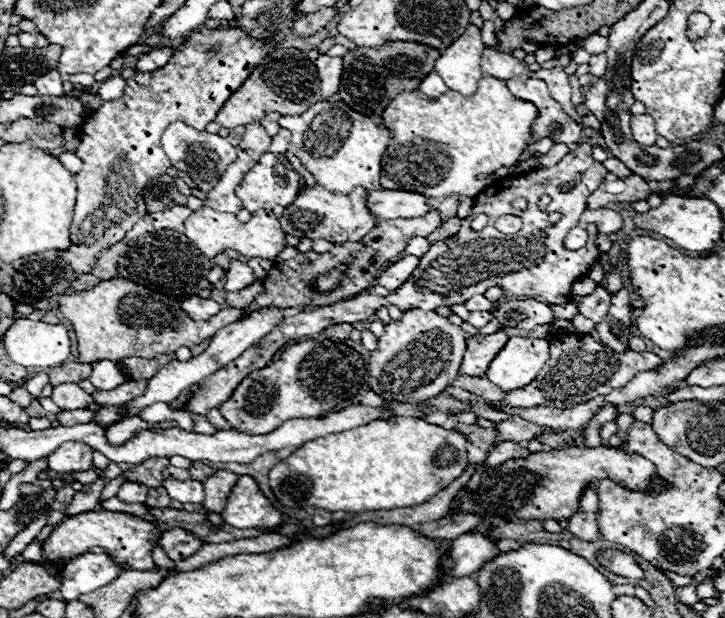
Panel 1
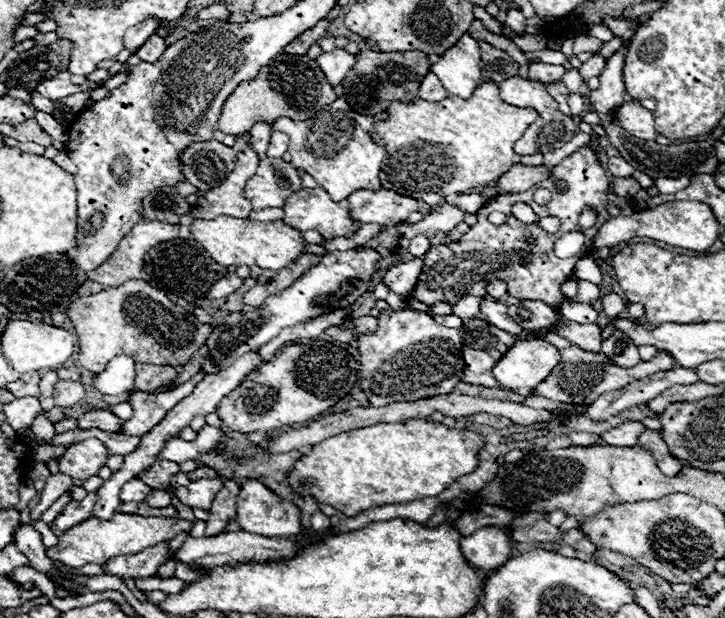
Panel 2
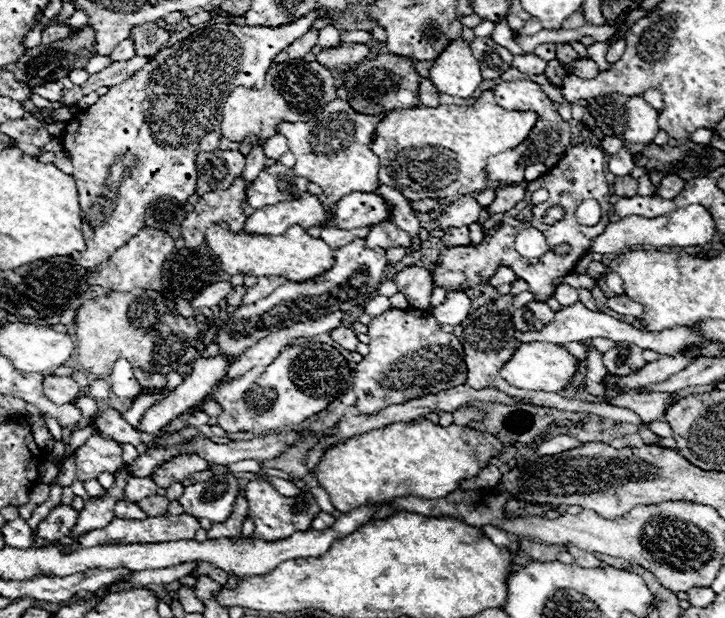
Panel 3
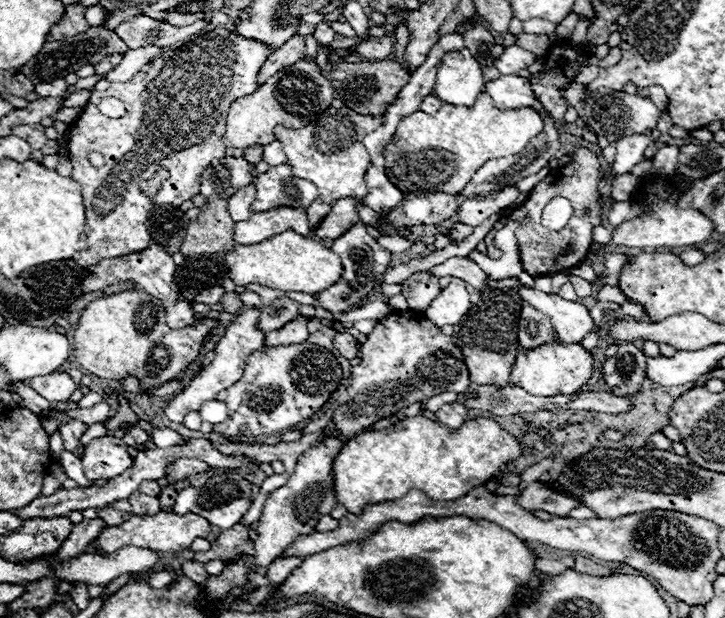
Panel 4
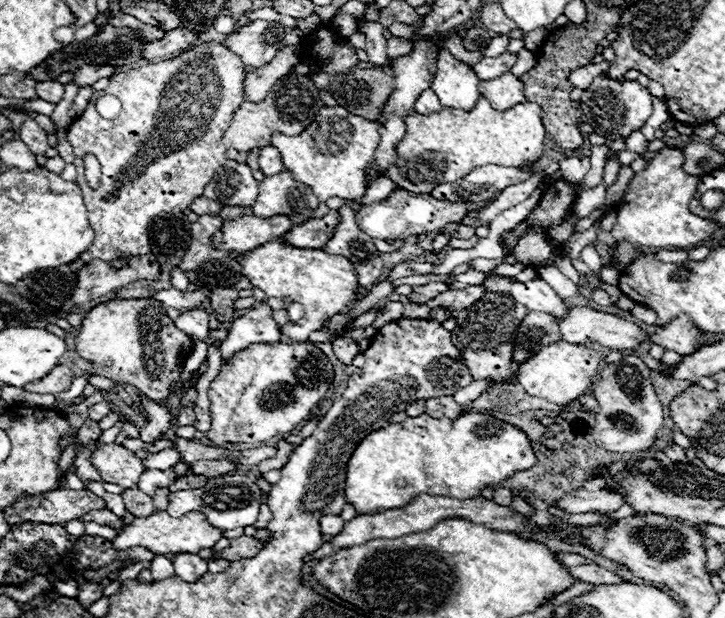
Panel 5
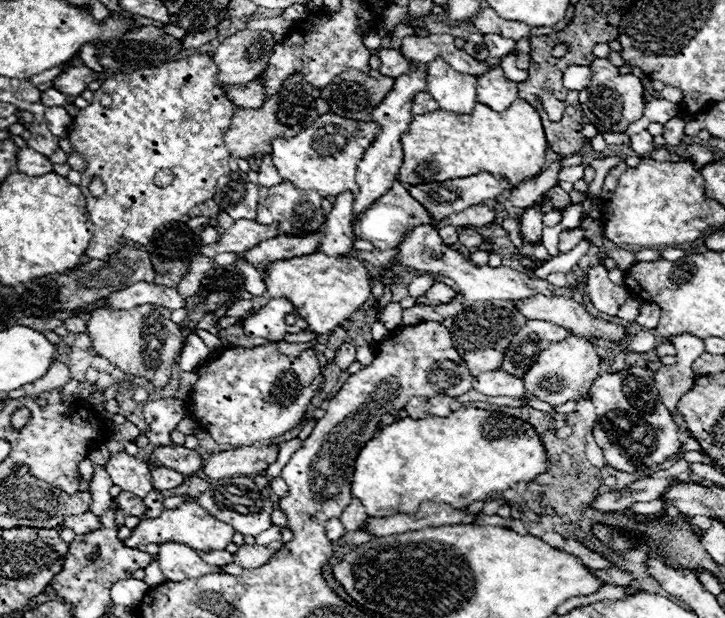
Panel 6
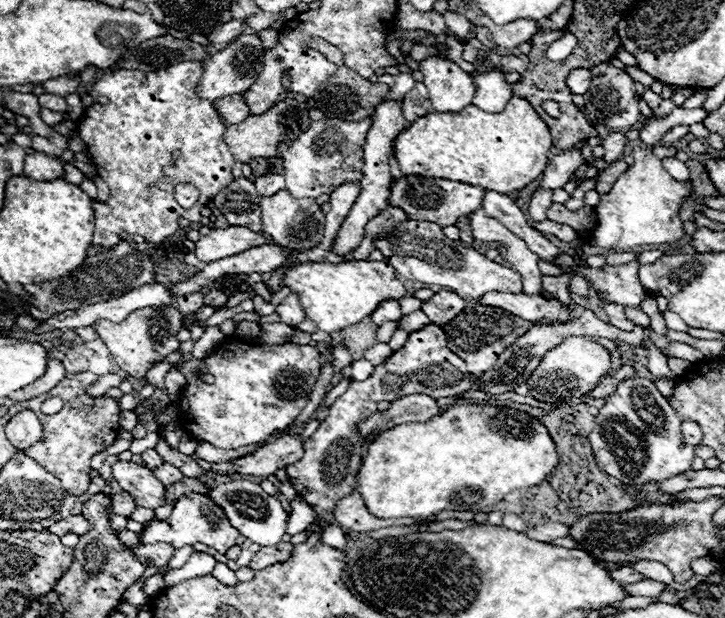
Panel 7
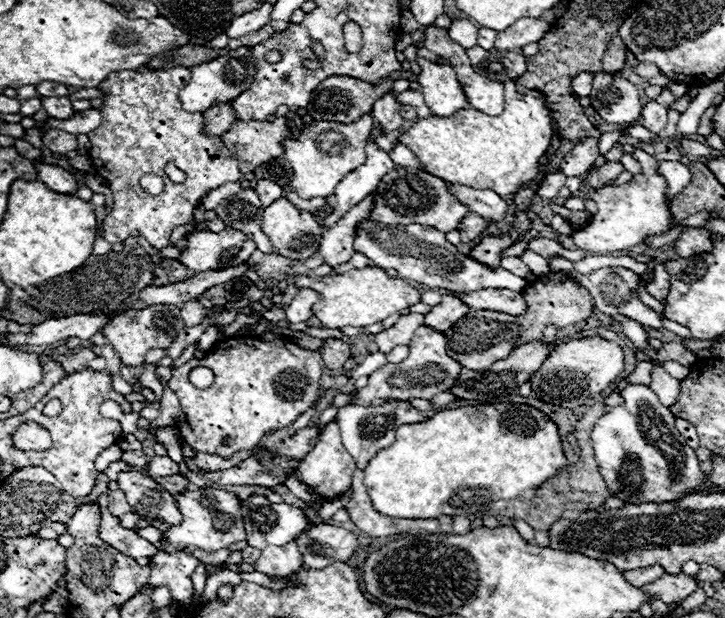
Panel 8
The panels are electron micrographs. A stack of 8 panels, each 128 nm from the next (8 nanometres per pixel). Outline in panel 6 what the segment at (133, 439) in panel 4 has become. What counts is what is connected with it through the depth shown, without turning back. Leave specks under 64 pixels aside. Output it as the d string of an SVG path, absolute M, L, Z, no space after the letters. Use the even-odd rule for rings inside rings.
M148 400L144 404L144 418L148 424L146 438L152 446L168 446L174 444L170 440L170 432L180 424L180 420L186 416L184 400Z

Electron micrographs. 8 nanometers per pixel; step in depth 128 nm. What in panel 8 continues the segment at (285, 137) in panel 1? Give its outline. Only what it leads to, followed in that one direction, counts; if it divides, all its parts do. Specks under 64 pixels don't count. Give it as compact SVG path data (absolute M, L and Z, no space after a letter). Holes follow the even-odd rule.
M260 180L258 184L256 184L256 188L254 188L258 194L260 194L260 200L262 200L262 206L268 206L268 204L272 204L276 198L280 198L282 196L282 192L284 192L284 188L282 186L278 186L276 182L272 182L272 180Z

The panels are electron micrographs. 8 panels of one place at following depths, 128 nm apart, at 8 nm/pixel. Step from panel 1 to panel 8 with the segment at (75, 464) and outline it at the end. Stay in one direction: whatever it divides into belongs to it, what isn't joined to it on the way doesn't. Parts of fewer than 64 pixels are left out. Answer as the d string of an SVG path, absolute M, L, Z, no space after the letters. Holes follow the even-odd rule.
M126 470L118 474L118 486L126 494L132 512L140 518L164 518L168 526L180 524L182 514L176 506L174 496L164 490L158 482L138 470Z

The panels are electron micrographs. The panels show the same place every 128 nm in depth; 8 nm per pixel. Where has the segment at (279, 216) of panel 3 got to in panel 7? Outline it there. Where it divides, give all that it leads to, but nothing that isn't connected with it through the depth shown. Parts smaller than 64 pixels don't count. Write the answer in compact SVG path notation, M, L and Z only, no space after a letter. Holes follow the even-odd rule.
M228 226L224 230L216 228L208 236L200 236L200 240L196 242L196 258L200 262L214 262L240 254L254 246L262 246L266 242L268 238L264 234L254 232L246 226Z

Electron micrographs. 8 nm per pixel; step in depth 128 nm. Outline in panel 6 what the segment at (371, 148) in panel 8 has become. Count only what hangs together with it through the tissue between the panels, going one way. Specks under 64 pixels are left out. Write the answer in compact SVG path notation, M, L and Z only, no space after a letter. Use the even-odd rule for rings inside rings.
M338 194L334 208L330 216L324 222L324 238L320 244L320 250L326 256L334 254L352 254L354 242L358 240L352 228L352 206L354 206L354 196L352 194Z

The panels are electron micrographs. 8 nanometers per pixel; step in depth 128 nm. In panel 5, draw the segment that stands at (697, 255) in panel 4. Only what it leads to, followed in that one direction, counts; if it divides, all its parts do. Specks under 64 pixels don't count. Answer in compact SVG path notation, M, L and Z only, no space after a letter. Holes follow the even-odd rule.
M660 250L656 256L662 262L686 262L688 260L688 252L686 250Z

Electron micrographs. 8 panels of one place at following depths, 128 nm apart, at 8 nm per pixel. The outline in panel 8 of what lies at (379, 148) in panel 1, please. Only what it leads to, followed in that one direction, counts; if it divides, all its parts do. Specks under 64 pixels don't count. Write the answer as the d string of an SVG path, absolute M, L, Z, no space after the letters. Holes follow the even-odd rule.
M364 114L360 122L340 124L340 122L310 122L296 140L284 140L284 158L292 164L292 192L300 198L310 200L316 196L328 198L334 194L334 188L346 178L346 174L354 172L366 160L366 142L370 130L374 128L374 118Z

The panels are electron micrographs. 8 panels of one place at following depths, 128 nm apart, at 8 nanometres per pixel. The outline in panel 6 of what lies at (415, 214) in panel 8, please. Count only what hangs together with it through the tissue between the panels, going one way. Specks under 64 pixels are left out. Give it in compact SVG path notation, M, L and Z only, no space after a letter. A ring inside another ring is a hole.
M478 172L466 178L456 178L456 180L446 180L446 182L432 182L432 184L420 184L420 186L406 186L412 194L412 198L420 200L424 204L424 208L436 218L446 218L452 212L460 212L468 206L476 206L476 204L484 204L488 200L494 200L498 194L502 194L504 190L512 190L514 186L498 174L490 174L490 172Z

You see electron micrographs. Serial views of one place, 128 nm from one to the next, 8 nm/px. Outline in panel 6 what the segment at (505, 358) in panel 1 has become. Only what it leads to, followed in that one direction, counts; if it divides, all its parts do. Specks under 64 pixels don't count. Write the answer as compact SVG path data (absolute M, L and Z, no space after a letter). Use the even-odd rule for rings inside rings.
M568 336L562 342L550 344L538 360L530 366L530 370L524 374L524 390L532 396L536 396L542 402L548 402L552 406L560 406L568 400L578 400L580 396L588 394L590 384L600 376L600 356L596 354L594 346L578 336Z

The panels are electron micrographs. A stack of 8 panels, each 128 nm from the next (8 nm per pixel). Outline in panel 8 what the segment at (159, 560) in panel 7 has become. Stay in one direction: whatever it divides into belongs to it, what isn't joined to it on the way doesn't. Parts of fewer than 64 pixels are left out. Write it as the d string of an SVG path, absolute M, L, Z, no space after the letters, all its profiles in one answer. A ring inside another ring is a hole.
M108 493L100 496L98 500L99 507L102 514L102 522L100 522L100 538L104 538L104 542L108 542L110 546L114 546L116 550L120 550L126 556L132 558L150 558L154 554L158 554L158 548L154 544L150 544L148 540L140 538L134 530L122 528L118 518L110 514L108 504Z

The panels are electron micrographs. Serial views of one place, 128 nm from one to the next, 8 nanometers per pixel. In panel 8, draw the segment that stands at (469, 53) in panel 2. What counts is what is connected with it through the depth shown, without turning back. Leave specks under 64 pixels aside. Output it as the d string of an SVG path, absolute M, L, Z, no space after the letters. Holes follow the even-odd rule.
M418 60L422 72L418 74L418 84L424 94L426 106L434 116L450 116L456 110L468 106L462 84L450 64L434 64L428 60Z

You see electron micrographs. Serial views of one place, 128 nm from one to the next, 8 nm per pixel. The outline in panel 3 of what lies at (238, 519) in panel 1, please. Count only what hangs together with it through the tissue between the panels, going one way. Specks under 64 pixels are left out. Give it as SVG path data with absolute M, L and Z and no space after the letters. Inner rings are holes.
M250 480L244 488L244 498L248 500L248 516L254 520L254 536L260 536L262 540L282 540L294 532L308 530L312 518L320 512L320 506L312 496L310 500L288 498L276 492L272 484L264 484L264 480Z

